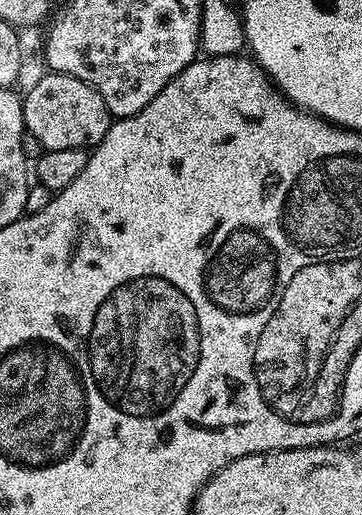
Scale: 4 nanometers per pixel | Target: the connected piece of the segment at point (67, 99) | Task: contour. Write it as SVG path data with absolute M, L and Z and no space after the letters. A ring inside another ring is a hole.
M48 71L31 89L23 101L24 129L40 144L40 149L56 152L70 148L90 149L101 142L111 128L113 117L101 94L81 78Z

